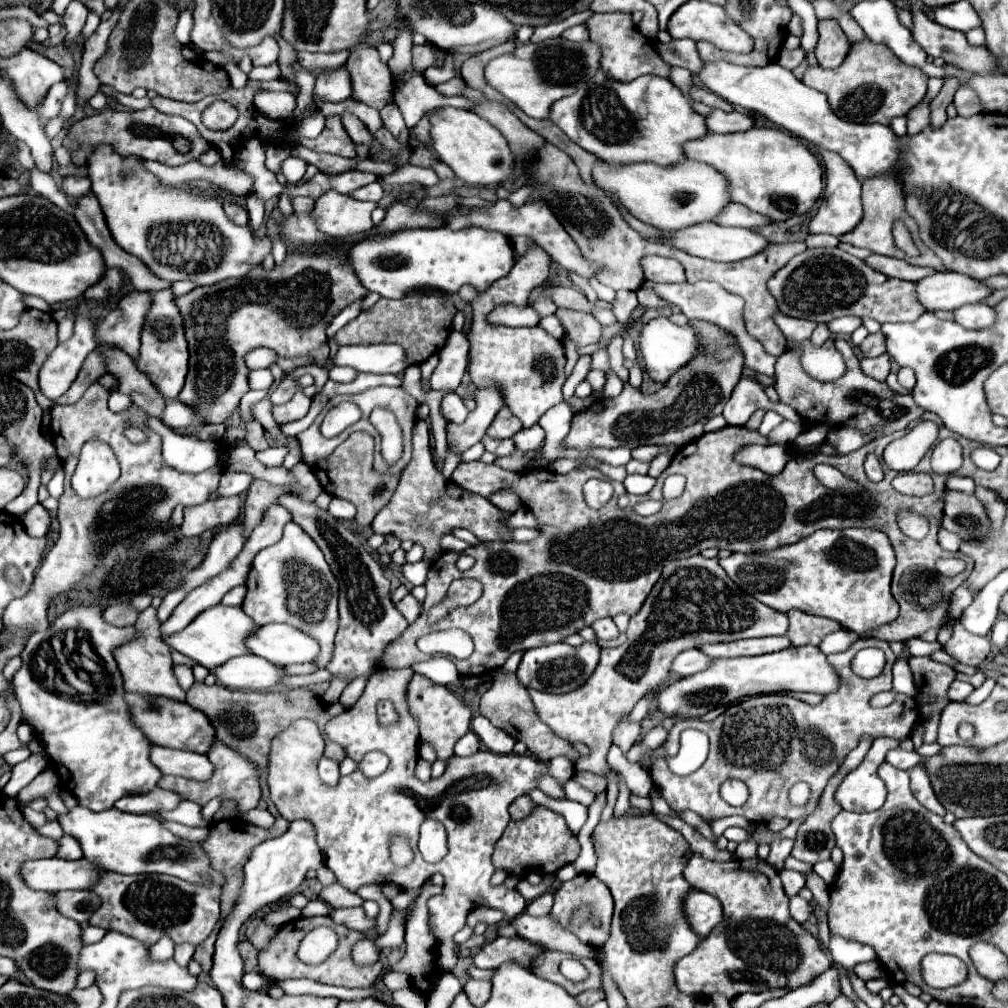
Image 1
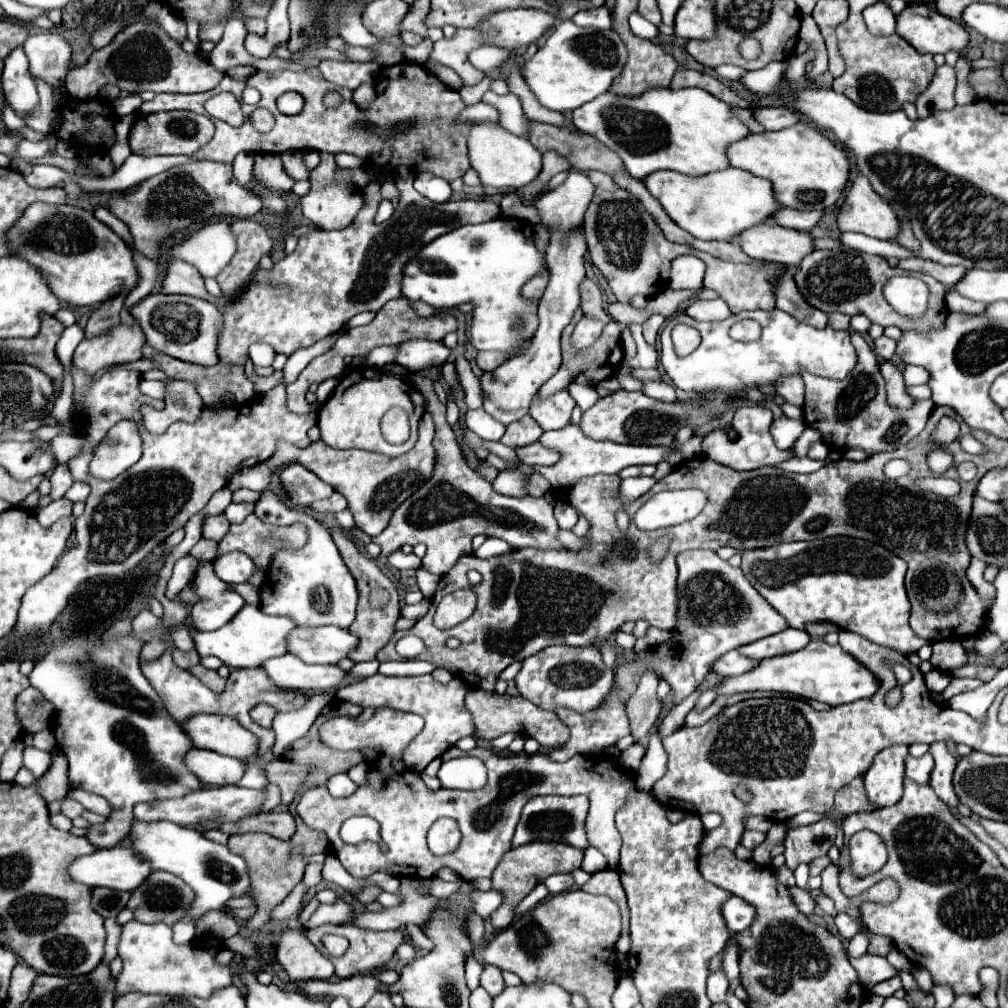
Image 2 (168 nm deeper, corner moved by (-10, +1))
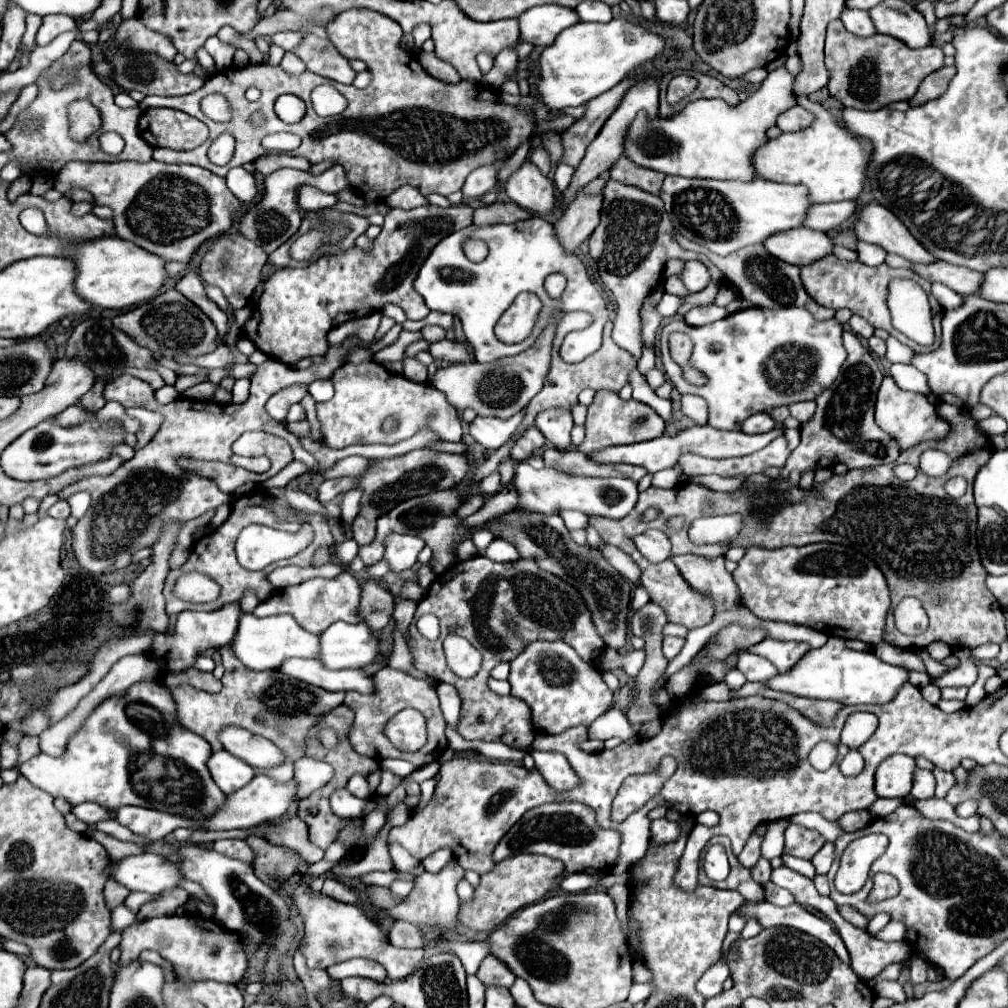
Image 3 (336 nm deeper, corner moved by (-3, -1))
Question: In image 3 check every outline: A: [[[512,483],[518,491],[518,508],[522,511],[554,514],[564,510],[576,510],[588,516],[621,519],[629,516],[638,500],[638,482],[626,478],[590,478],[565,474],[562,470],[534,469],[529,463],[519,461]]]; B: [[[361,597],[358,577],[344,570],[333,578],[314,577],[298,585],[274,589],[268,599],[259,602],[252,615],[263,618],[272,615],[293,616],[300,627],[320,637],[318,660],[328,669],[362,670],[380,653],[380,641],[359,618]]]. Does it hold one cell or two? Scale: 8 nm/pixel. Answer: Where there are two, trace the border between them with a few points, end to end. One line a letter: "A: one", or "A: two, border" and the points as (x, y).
A: one
B: two, border (360, 622), (349, 623), (343, 620), (336, 620), (318, 634)

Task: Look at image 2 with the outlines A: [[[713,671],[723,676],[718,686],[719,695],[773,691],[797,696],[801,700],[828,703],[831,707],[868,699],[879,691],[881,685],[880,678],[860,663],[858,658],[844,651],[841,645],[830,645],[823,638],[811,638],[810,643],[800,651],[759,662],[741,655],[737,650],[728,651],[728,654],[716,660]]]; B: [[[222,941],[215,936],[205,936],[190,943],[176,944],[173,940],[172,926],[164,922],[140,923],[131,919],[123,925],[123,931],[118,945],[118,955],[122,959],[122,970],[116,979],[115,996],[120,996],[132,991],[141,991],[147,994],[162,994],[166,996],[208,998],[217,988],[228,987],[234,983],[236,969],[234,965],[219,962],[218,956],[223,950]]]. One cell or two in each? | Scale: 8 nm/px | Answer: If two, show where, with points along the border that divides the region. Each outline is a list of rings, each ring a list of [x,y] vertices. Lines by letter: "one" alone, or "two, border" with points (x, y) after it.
A: two, border (759, 662), (746, 673), (723, 678)
B: one

